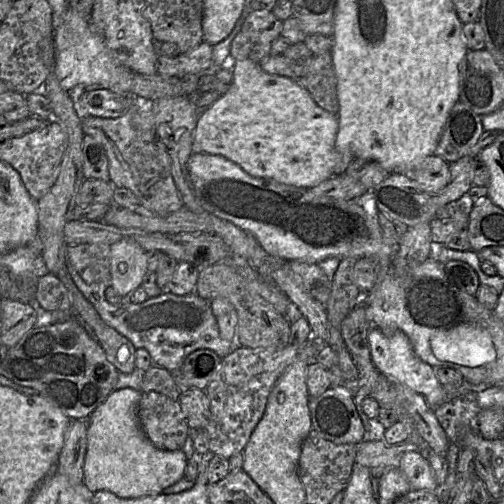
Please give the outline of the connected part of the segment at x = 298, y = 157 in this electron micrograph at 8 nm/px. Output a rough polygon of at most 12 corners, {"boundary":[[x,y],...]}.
{"boundary":[[231,61],[194,153],[301,188],[345,173],[337,114]]}

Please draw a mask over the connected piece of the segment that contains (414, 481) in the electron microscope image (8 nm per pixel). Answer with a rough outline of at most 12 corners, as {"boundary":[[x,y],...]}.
{"boundary":[[407,452],[399,469],[411,490],[438,487],[428,460]]}

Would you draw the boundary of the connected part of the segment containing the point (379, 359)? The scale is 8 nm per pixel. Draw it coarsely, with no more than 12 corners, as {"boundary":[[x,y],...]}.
{"boundary":[[402,332],[368,333],[376,369],[435,410],[446,392]]}

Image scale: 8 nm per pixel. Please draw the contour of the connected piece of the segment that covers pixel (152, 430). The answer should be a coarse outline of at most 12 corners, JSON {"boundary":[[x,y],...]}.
{"boundary":[[142,393],[139,424],[155,447],[182,450],[191,437],[179,401]]}

